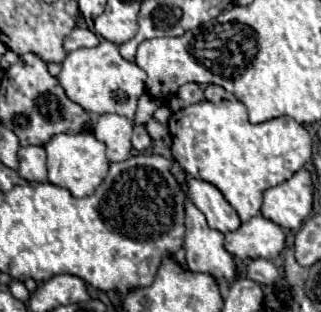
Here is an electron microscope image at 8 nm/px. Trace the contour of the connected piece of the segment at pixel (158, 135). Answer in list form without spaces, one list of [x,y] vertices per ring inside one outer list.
[[[151,118],[146,124],[146,129],[153,140],[158,140],[163,138],[165,135],[169,134],[169,129],[167,125],[161,125],[154,118]]]

